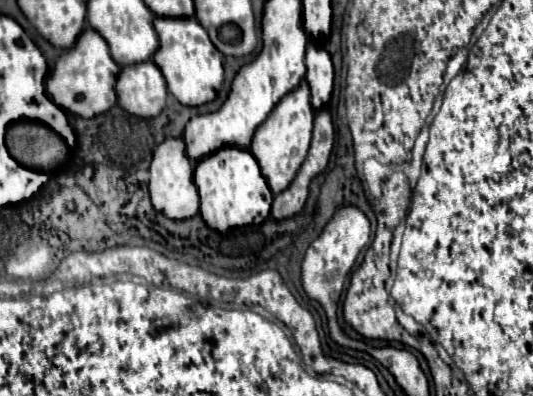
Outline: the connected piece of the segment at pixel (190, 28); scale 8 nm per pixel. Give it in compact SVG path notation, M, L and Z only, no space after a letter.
M155 18L155 30L159 34L159 54L155 54L153 62L163 70L167 78L167 90L185 106L201 106L213 102L217 92L223 86L225 68L223 68L223 54L215 50L209 34L199 26L197 18L191 22L171 22L171 18Z

